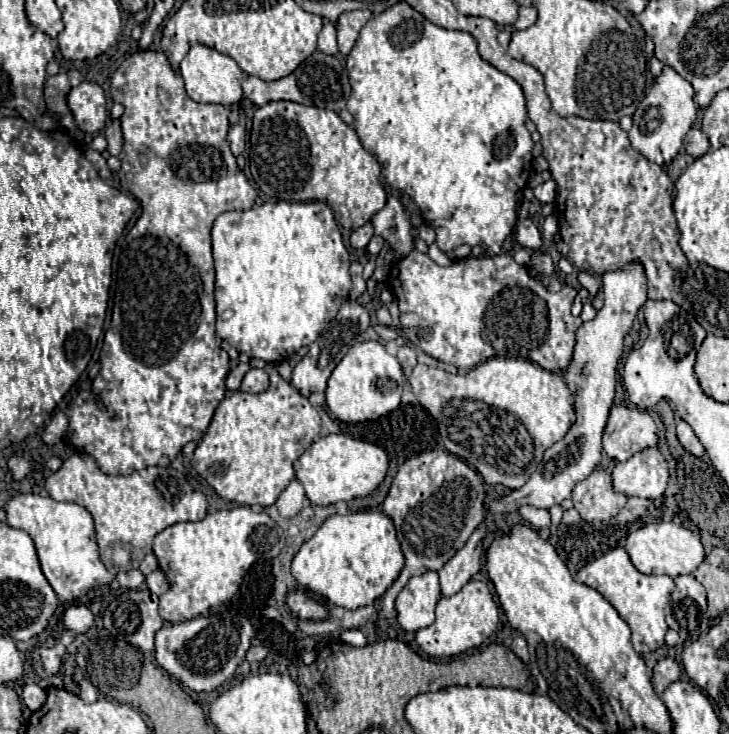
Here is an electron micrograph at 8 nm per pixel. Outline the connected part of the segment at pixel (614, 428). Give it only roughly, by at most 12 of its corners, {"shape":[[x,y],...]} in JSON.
{"shape":[[612,406],[604,452],[614,460],[656,446],[646,410]]}

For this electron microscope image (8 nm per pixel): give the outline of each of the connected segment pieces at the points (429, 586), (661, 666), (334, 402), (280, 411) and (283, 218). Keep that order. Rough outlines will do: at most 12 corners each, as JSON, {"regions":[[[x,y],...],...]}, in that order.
{"regions":[[[438,572],[412,576],[398,594],[404,630],[434,622]],[[662,658],[654,666],[654,688],[658,694],[680,678],[674,658]],[[380,342],[354,344],[326,388],[342,422],[400,406],[404,372]],[[278,376],[220,402],[192,466],[272,506],[320,416]],[[328,204],[212,226],[216,334],[308,346],[352,288]]]}

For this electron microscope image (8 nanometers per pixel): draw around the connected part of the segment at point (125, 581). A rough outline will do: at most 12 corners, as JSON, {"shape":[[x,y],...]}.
{"shape":[[140,570],[120,572],[116,580],[124,588],[140,588]]}

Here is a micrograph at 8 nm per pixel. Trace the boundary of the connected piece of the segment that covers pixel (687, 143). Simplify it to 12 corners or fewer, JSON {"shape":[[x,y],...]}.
{"shape":[[692,128],[684,138],[684,148],[698,158],[710,150],[706,134]]}

